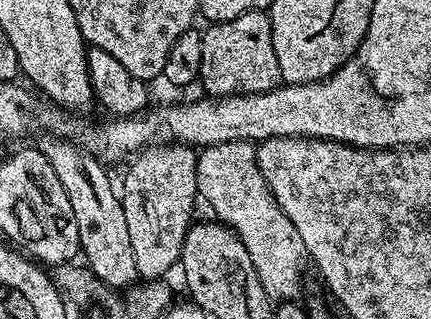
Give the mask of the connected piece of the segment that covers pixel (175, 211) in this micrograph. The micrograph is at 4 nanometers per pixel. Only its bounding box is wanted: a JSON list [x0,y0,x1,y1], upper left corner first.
[119,142,199,282]

